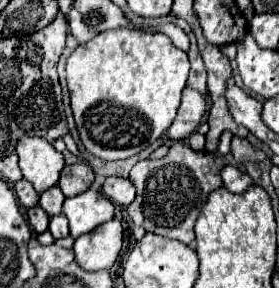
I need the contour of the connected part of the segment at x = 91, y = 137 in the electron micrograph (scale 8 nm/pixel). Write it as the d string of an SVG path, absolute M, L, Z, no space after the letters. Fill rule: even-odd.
M124 27L78 45L66 61L66 73L84 147L104 161L126 159L150 147L176 117L188 69L188 55L162 33Z

